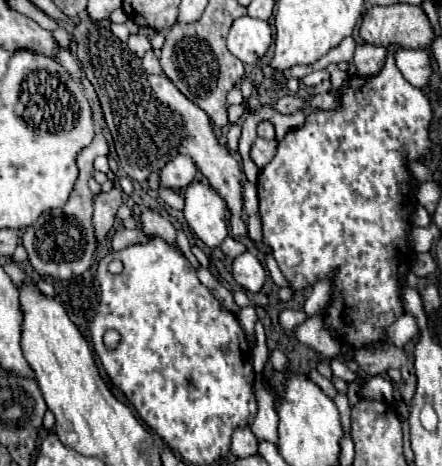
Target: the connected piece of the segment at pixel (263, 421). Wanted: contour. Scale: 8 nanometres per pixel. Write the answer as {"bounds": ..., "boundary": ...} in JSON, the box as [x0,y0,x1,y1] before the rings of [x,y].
{"bounds":[250,382,278,442],"boundary":[[[256,382],[256,400],[258,400],[258,414],[250,428],[258,440],[276,442],[278,414],[274,410],[274,396],[260,382]]]}

